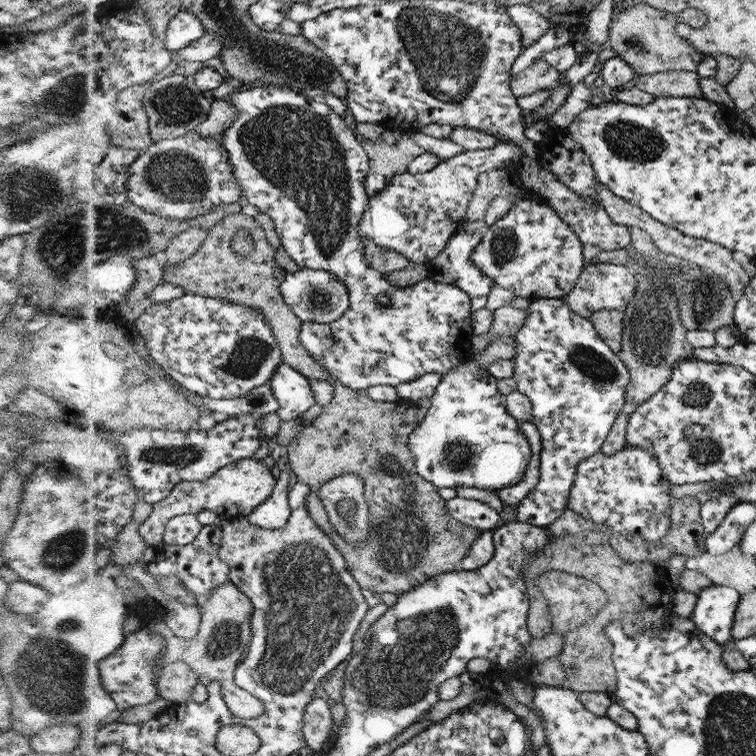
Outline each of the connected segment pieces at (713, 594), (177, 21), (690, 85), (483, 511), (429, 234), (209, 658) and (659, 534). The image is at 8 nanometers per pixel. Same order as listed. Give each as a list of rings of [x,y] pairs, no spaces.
[[[708,586],[697,595],[691,620],[700,633],[724,645],[732,640],[731,634],[740,603],[741,595],[733,587]]]
[[[186,9],[171,20],[166,32],[166,45],[171,51],[180,51],[204,38],[207,33],[202,19]]]
[[[689,70],[639,75],[634,86],[654,97],[703,97],[700,76]]]
[[[456,496],[446,501],[445,507],[452,518],[472,528],[490,533],[498,527],[500,515],[486,503]]]
[[[499,143],[490,149],[456,154],[426,173],[406,172],[389,178],[386,188],[370,199],[358,228],[360,236],[378,248],[397,252],[412,263],[427,264],[446,248],[450,238],[466,222],[465,214],[481,173],[518,163],[521,152],[516,144]]]
[[[230,580],[230,583],[218,587],[202,603],[201,611],[203,612],[201,631],[198,637],[192,640],[194,644],[188,646],[190,650],[184,652],[184,661],[193,666],[199,676],[199,682],[206,686],[214,682],[220,685],[227,681],[234,682],[240,660],[246,648],[251,646],[254,636],[253,620],[256,607],[252,603],[252,598]]]
[[[626,445],[625,449],[607,455],[602,450],[585,458],[577,466],[577,476],[573,488],[569,492],[567,508],[575,510],[586,520],[593,520],[596,524],[608,526],[612,534],[629,536],[639,534],[639,537],[648,542],[648,545],[663,540],[671,528],[672,502],[670,496],[671,482],[663,473],[662,466],[649,450],[642,447]]]

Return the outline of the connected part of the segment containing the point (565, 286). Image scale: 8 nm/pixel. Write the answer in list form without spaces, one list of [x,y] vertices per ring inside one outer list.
[[[532,198],[514,203],[500,220],[487,227],[482,239],[471,252],[471,261],[516,297],[531,301],[566,297],[584,272],[584,246],[578,235],[553,207]]]

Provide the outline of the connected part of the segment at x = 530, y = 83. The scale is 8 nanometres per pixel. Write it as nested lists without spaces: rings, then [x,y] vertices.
[[[544,59],[535,60],[526,70],[512,78],[513,94],[517,97],[531,96],[545,88],[553,88],[560,75],[561,71]]]

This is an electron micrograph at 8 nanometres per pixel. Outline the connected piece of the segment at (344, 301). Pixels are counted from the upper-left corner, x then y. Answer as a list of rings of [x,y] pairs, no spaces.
[[[306,268],[298,272],[289,272],[281,284],[281,289],[286,302],[305,322],[328,324],[340,318],[349,308],[348,287],[329,270]]]

